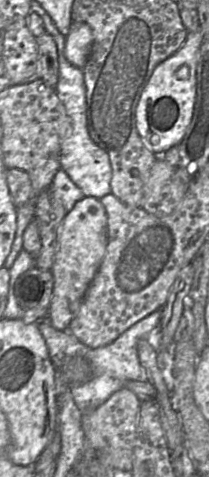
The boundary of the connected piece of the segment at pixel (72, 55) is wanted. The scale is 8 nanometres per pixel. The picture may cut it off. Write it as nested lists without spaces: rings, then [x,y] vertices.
[[[72,22],[65,40],[64,51],[67,60],[75,67],[83,69],[89,58],[93,41],[91,27],[83,22]]]

